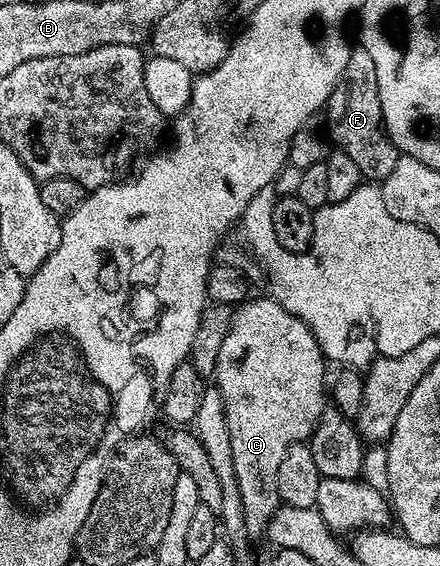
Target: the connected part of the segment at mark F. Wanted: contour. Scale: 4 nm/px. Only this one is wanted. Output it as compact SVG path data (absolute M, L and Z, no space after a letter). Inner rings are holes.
M351 49L348 64L326 101L325 114L326 126L330 129L329 141L355 162L363 179L378 184L388 176L388 172L392 172L392 168L396 168L400 152L386 131L386 122L382 119L380 88L376 84L376 64L372 64L372 56L368 56L366 50Z

